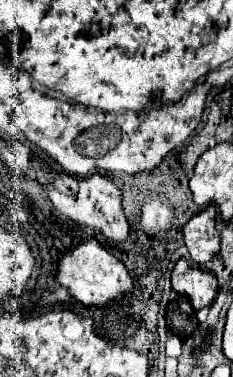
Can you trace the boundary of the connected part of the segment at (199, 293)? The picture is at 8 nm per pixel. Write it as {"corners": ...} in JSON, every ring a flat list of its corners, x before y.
{"corners":[[177,261,173,273,171,273,173,291,179,295,187,295,193,309,199,311,203,307,209,307,217,295,217,279,209,271,201,271,195,267,189,267,187,261]]}

